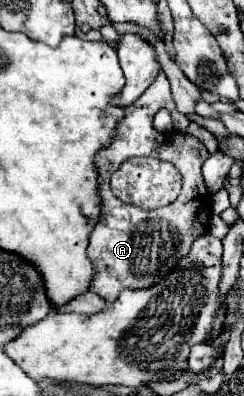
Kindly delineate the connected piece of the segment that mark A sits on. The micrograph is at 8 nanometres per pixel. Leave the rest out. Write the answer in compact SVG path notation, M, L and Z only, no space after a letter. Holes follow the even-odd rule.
M159 73L159 77L147 87L147 91L125 109L125 117L117 125L117 135L113 143L107 149L101 149L95 157L99 169L99 191L103 193L103 211L99 223L91 233L87 255L93 261L95 269L91 291L109 303L113 303L123 289L147 289L147 285L155 285L155 281L161 281L161 265L167 259L179 261L181 257L185 257L195 237L209 231L211 193L207 191L201 175L201 165L209 157L209 151L199 139L191 135L171 135L155 131L153 117L161 109L175 109L171 87L163 73ZM145 155L173 163L183 175L183 189L177 201L155 211L143 211L133 205L121 203L109 187L111 173L117 171L125 159Z

